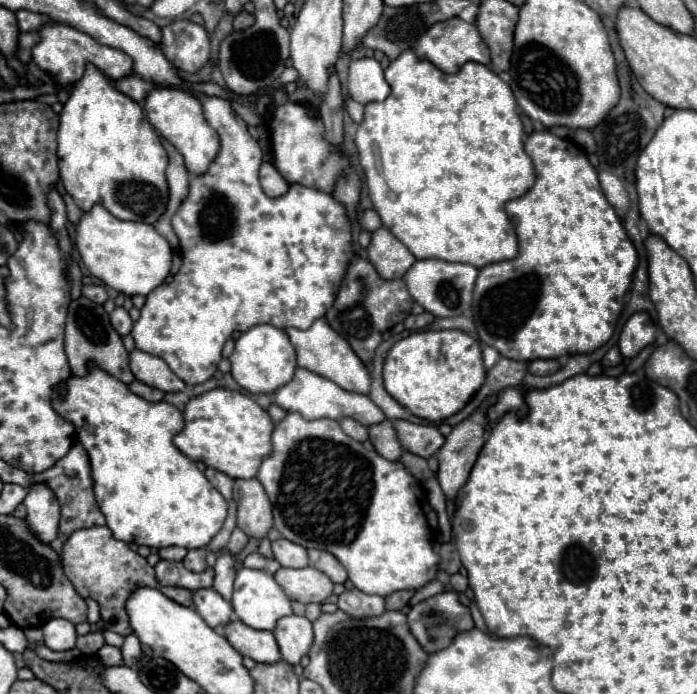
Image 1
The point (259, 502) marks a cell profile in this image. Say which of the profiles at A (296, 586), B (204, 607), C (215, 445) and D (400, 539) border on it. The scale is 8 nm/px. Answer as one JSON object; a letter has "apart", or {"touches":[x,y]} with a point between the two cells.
{"A":"apart","B":"apart","C":{"touches":[244,478]},"D":{"touches":[268,499]}}

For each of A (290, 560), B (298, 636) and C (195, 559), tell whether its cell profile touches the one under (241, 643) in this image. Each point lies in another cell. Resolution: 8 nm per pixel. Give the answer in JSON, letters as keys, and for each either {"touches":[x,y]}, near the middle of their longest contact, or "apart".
{"A":"apart","B":{"touches":[277,644]},"C":"apart"}

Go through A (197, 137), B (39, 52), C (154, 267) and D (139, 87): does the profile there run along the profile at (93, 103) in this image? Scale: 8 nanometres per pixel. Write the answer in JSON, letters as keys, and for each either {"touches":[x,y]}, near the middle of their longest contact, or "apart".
{"A":{"touches":[149,122]},"B":{"touches":[97,67]},"C":{"touches":[115,216]},"D":{"touches":[125,94]}}

